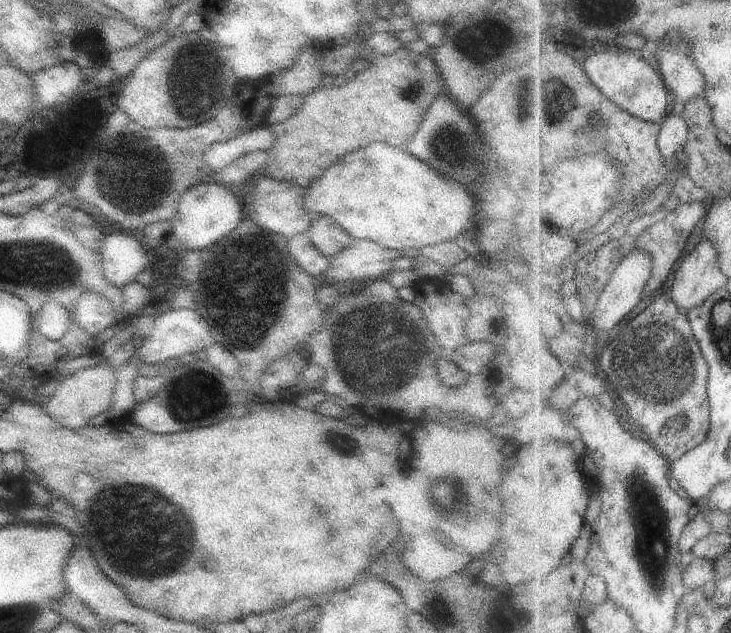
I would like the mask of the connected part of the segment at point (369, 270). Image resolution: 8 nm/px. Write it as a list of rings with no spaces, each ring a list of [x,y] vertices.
[[[356,239],[343,251],[331,256],[331,269],[325,273],[327,282],[336,284],[346,280],[365,283],[386,277],[392,263],[406,252],[394,250],[368,239]]]

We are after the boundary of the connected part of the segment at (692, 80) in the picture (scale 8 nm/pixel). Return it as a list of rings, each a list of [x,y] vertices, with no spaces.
[[[659,49],[656,60],[668,86],[676,92],[678,100],[687,103],[696,97],[706,97],[707,80],[705,74],[698,68],[694,57],[688,53]]]

